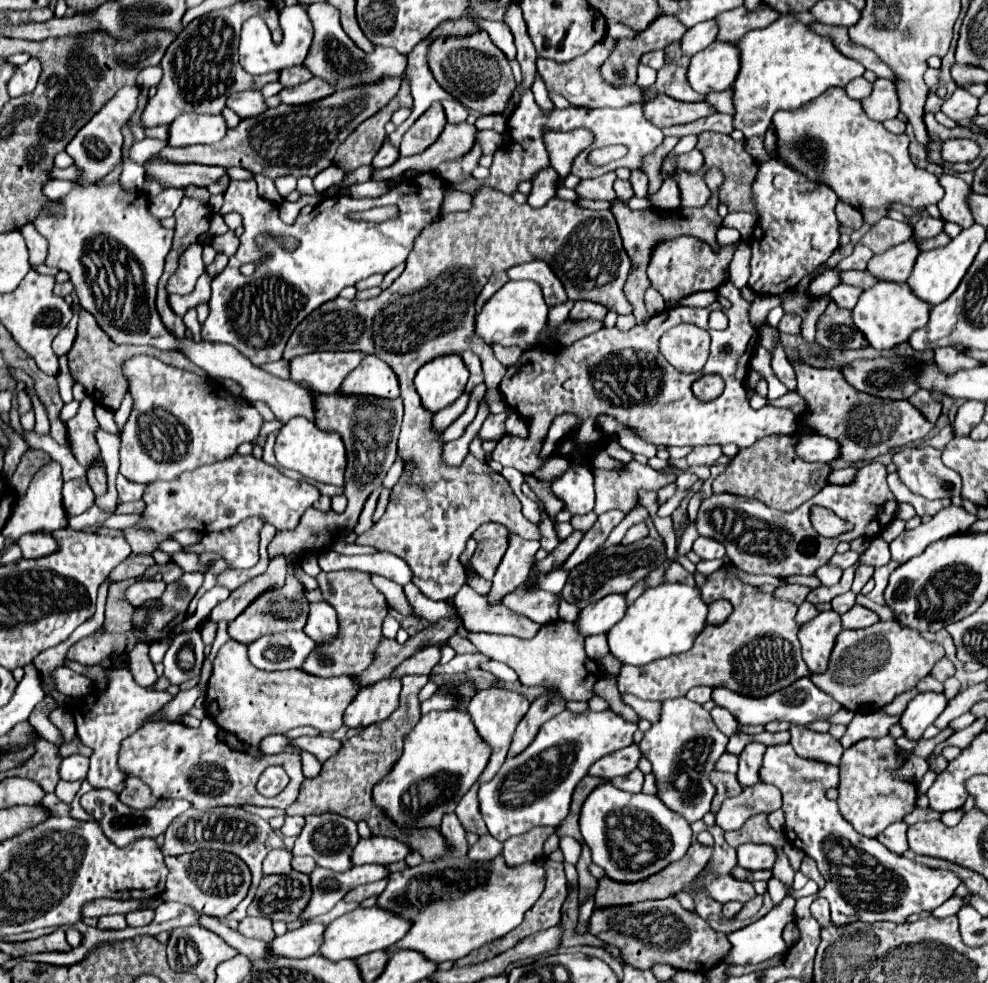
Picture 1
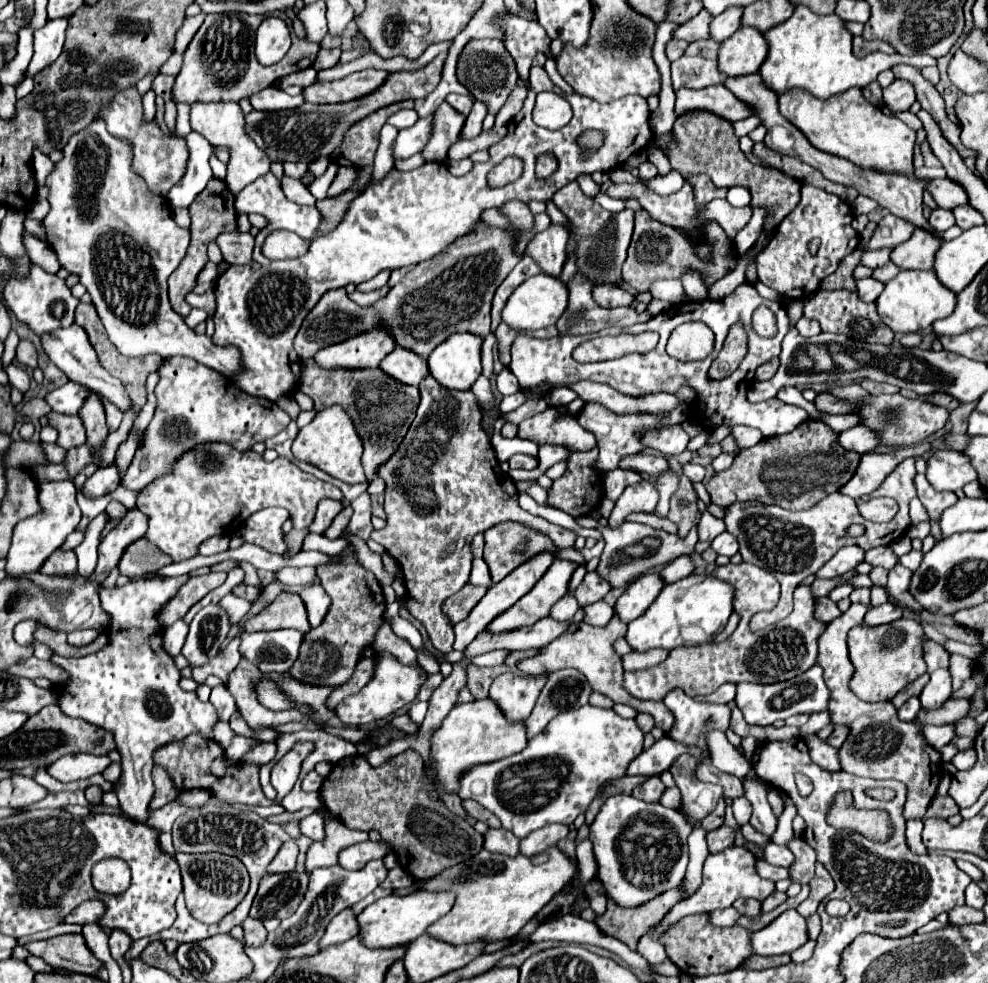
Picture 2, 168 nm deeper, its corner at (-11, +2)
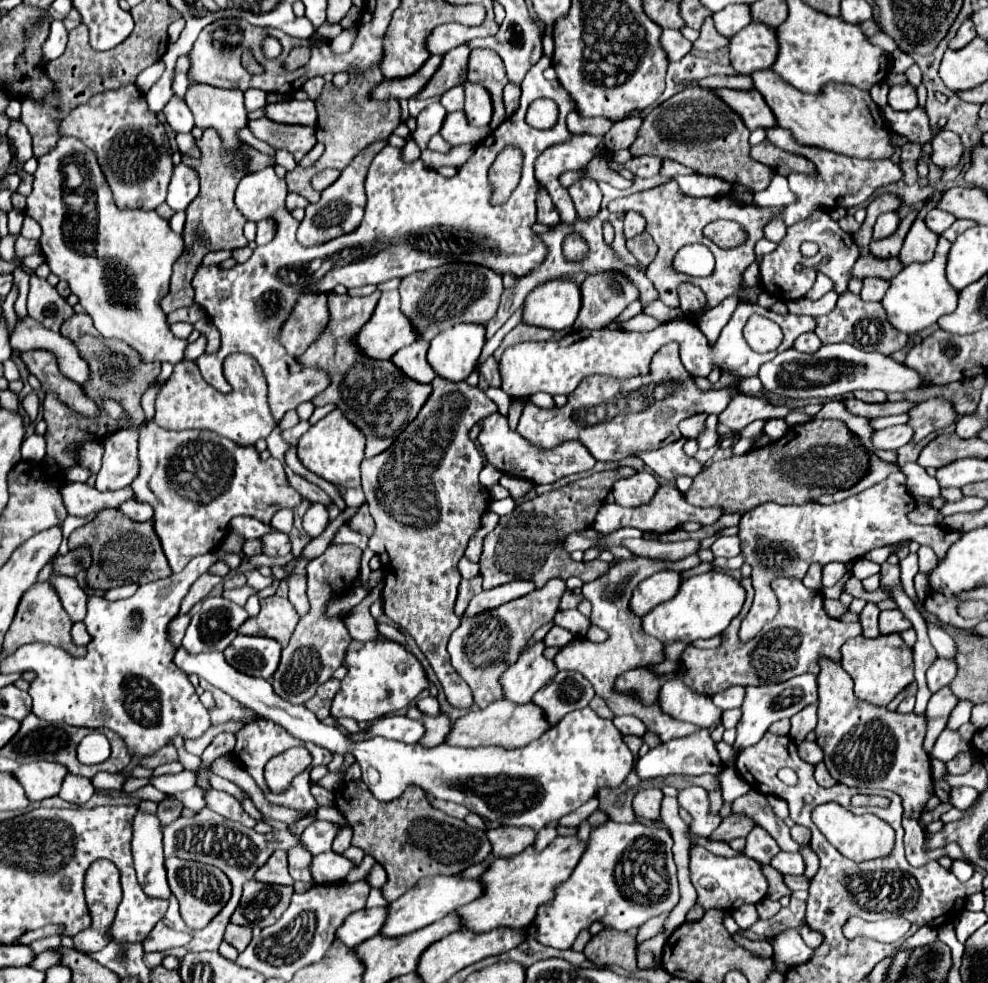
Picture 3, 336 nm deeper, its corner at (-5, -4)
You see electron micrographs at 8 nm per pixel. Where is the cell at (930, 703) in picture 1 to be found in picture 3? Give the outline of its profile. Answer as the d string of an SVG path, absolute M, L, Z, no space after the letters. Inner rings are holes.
M937 658L935 664L927 670L927 686L929 686L929 690L935 694L943 686L949 686L951 680L955 678L955 674L957 674L957 664L955 662Z

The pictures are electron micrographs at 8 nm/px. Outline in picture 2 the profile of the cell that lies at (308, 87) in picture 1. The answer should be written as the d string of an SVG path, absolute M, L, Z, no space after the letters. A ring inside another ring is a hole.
M367 68L355 74L349 74L341 80L333 82L315 82L303 90L307 102L311 104L339 104L339 102L349 102L357 100L363 96L369 96L387 80L389 72L387 70L375 70Z

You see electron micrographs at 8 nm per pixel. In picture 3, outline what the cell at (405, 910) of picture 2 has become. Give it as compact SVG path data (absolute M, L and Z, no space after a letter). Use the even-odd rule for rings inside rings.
M455 876L423 878L407 894L403 894L399 900L389 904L389 908L387 908L389 912L387 912L387 918L385 918L379 934L383 934L387 938L397 938L397 936L417 932L417 930L441 920L443 916L451 914L453 910L457 910L457 906L469 904L471 900L475 900L481 894L481 890L483 890L483 886L477 880L459 880Z

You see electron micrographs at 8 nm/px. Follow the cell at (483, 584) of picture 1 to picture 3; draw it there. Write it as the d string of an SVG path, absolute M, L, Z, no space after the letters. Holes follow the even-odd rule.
M461 558L461 562L459 562L459 572L461 572L463 578L471 580L471 578L475 578L475 576L479 574L479 564L473 564L473 562L469 562L467 558Z

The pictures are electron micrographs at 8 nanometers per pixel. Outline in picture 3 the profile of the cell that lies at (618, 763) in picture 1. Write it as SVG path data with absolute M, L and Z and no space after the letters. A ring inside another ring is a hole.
M703 728L697 734L675 738L675 740L669 740L665 744L659 744L657 748L649 750L643 758L637 760L635 770L641 778L657 778L657 776L671 776L671 774L701 776L701 774L719 774L723 770L723 764L719 760L717 748L711 740L711 732L707 728Z

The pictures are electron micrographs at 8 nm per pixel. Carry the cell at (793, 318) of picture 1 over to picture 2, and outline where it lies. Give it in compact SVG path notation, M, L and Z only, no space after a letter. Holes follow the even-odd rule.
M801 318L801 320L797 322L797 330L799 330L799 334L805 336L805 338L811 338L811 336L821 334L819 324L817 324L815 320L809 320L809 318Z

